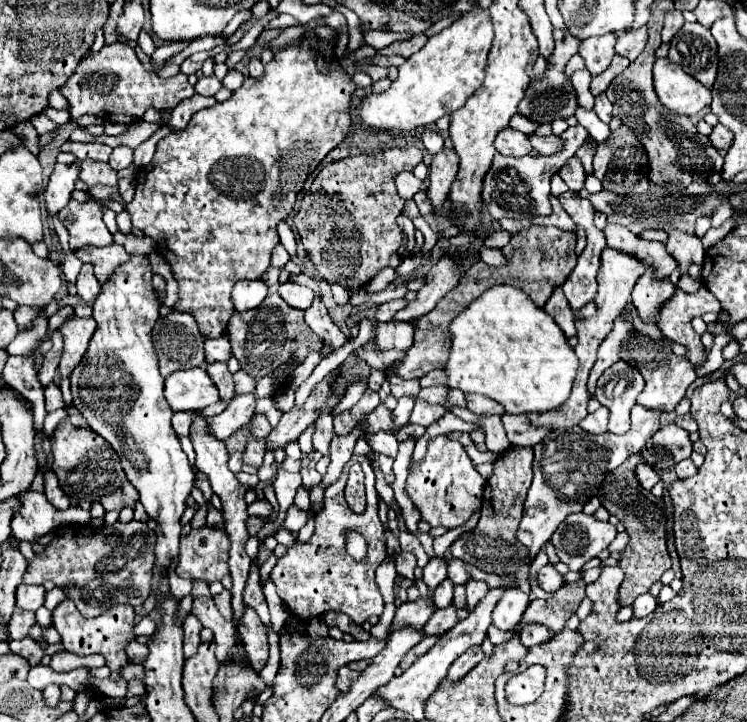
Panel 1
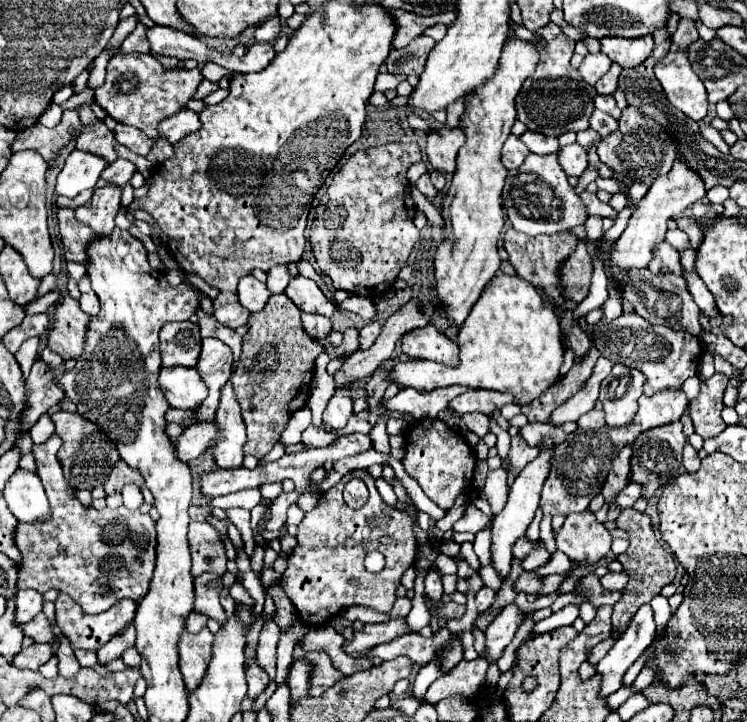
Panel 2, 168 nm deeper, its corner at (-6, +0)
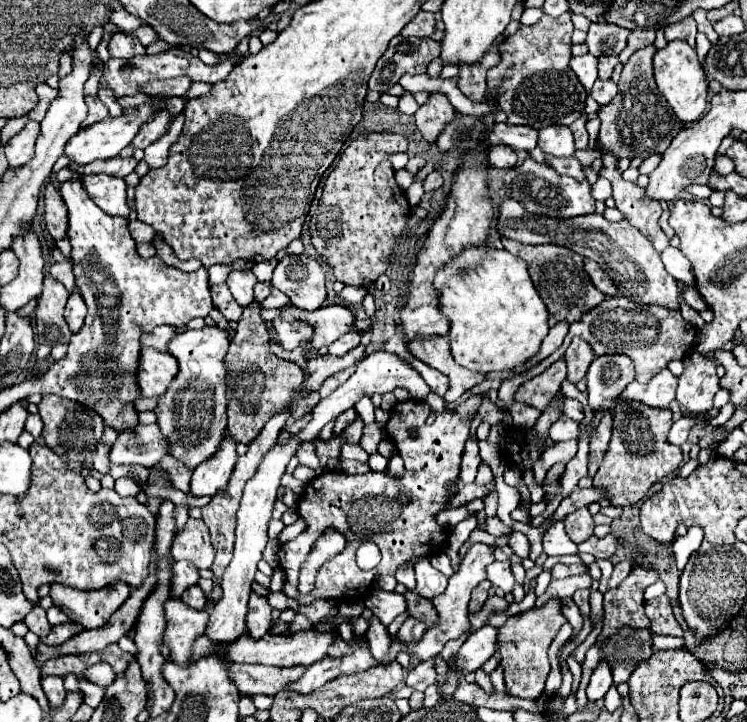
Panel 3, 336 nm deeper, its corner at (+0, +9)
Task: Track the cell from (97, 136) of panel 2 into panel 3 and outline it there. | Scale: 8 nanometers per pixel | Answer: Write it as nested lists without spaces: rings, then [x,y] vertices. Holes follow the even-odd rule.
[[[87,96],[85,102],[87,102],[87,106],[89,106],[89,114],[87,114],[87,118],[83,120],[83,128],[95,124],[97,120],[103,120],[103,118],[109,114],[107,106],[99,100],[99,96]]]

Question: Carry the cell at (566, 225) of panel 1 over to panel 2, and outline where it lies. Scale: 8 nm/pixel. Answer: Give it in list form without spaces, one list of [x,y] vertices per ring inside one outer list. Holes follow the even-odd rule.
[[[509,229],[505,235],[503,235],[503,245],[509,253],[509,261],[513,263],[513,267],[517,269],[517,273],[527,279],[531,285],[535,287],[541,287],[551,299],[559,301],[563,299],[561,297],[561,287],[559,287],[559,281],[557,281],[557,269],[559,269],[559,263],[563,259],[567,259],[575,245],[577,245],[577,237],[573,235],[573,231],[561,231],[557,235],[537,235],[537,237],[527,237],[527,235],[519,235],[519,231],[515,229]]]

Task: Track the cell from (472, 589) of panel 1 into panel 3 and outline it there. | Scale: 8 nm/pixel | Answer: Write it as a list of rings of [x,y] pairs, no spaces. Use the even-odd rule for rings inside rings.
[[[483,580],[475,590],[473,590],[473,596],[471,596],[471,602],[469,602],[469,612],[479,612],[487,600],[487,590],[491,588],[489,580]]]

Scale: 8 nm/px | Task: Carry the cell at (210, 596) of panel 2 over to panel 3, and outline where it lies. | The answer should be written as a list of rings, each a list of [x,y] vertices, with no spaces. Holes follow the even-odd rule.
[[[179,560],[179,562],[173,562],[173,580],[171,580],[171,598],[179,598],[183,594],[183,590],[187,590],[189,586],[197,584],[199,580],[199,574],[197,574],[197,568],[193,564],[189,564],[187,560]]]

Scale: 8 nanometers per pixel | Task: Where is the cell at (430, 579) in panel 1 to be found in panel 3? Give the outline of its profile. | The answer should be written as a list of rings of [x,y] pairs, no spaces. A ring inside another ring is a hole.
[[[421,558],[413,564],[415,568],[415,592],[423,598],[433,598],[441,594],[447,588],[447,576],[443,576],[439,570],[435,570],[427,558]]]

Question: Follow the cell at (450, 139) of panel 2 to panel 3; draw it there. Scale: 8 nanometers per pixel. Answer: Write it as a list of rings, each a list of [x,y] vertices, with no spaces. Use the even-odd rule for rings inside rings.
[[[429,92],[429,100],[415,112],[417,130],[429,144],[433,144],[437,140],[437,132],[441,132],[447,120],[451,120],[455,114],[457,110],[451,106],[443,92]]]

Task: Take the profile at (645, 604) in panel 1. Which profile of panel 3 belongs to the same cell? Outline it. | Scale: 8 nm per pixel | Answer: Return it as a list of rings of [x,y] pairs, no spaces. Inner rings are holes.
[[[601,660],[601,664],[597,666],[597,670],[593,672],[593,676],[591,676],[591,680],[589,680],[587,698],[589,698],[589,700],[601,700],[611,686],[613,686],[611,666],[609,666],[609,662]]]

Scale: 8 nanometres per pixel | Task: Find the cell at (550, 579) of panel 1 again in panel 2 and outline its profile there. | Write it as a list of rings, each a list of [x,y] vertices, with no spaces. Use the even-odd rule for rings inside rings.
[[[525,571],[525,573],[521,573],[519,583],[515,583],[515,589],[537,595],[543,589],[543,577],[537,575],[537,571]]]

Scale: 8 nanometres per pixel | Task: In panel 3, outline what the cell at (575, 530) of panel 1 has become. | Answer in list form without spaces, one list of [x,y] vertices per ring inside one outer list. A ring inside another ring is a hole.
[[[579,508],[565,518],[565,530],[575,544],[585,542],[589,536],[593,536],[593,528],[595,528],[595,522],[587,508]]]

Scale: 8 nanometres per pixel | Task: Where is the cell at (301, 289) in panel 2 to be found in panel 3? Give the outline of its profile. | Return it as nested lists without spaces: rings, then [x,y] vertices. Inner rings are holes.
[[[287,254],[279,260],[271,284],[289,296],[295,308],[317,310],[327,298],[321,264],[309,254]]]

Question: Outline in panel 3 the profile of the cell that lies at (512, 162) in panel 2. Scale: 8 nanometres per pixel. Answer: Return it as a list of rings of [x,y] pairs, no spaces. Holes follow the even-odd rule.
[[[497,146],[497,148],[489,148],[489,164],[493,168],[501,168],[501,170],[509,170],[517,164],[517,154],[513,148],[509,146]]]

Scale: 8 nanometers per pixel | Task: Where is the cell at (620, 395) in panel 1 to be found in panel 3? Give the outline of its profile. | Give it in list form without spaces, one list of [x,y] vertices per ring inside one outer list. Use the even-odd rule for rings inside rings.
[[[625,354],[597,356],[587,372],[587,394],[593,410],[621,396],[625,386],[635,380],[633,362]]]

